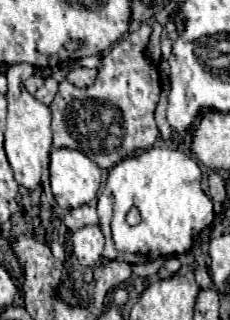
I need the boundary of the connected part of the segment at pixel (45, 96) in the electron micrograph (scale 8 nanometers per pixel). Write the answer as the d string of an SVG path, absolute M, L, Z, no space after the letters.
M46 78L46 84L34 92L34 98L40 100L42 104L50 104L54 100L56 92L58 92L58 82L54 78Z

